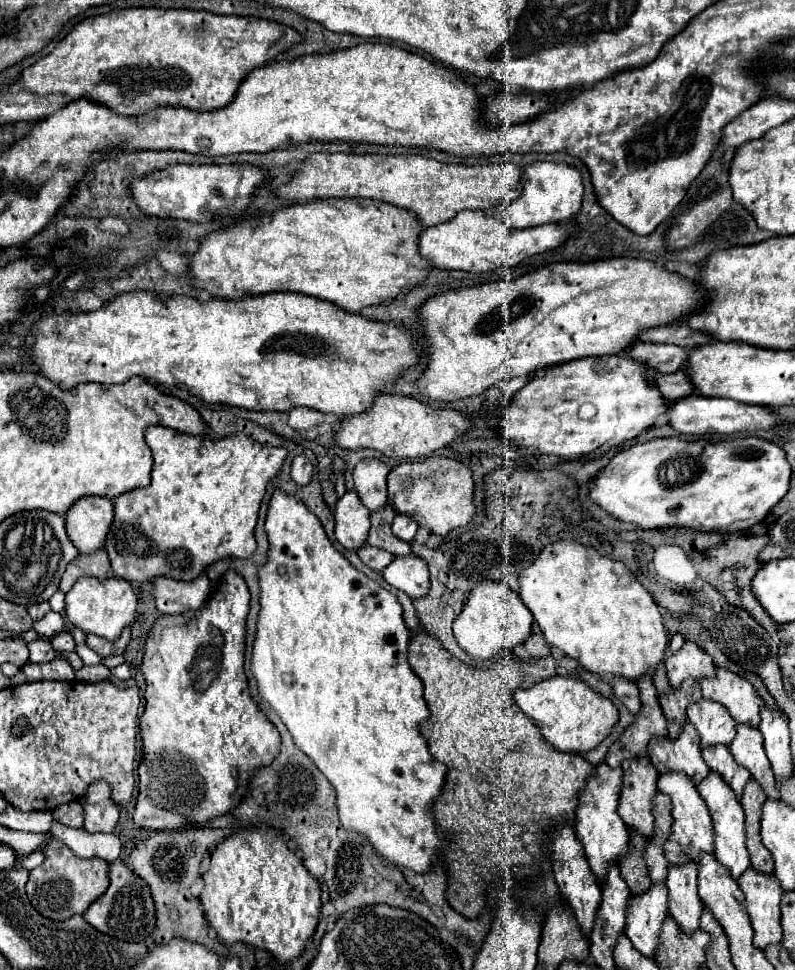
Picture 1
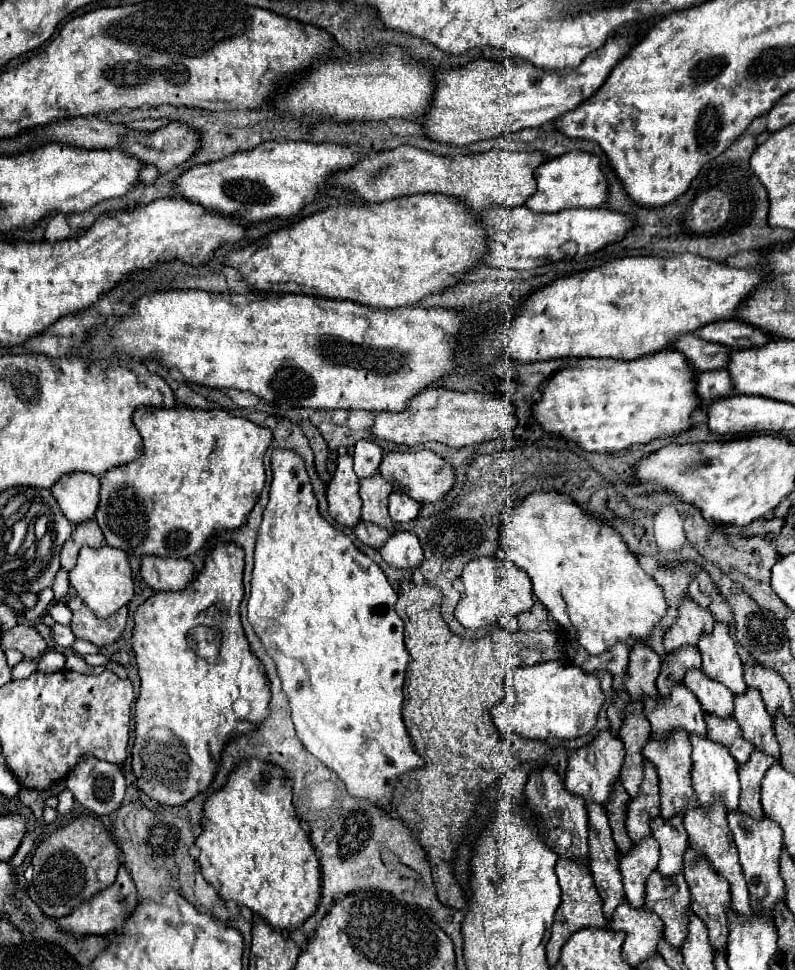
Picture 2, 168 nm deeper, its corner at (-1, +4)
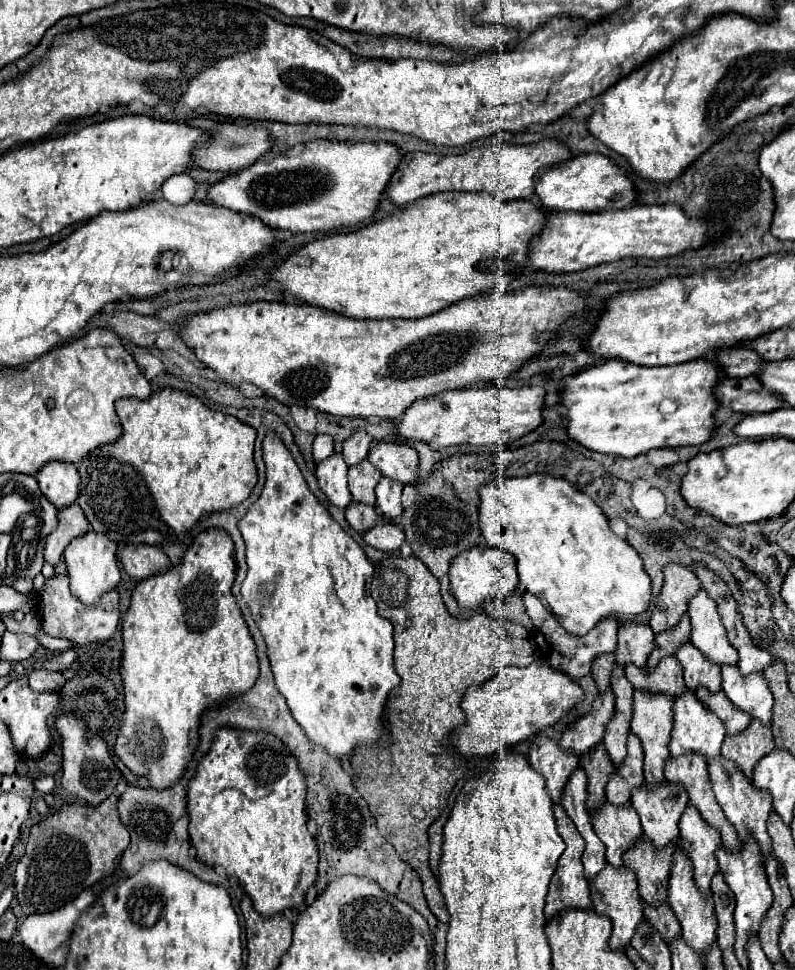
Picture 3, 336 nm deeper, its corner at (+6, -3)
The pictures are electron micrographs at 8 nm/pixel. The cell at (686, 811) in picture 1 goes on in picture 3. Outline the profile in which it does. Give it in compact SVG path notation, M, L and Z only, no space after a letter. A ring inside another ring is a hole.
M635 691L633 697L633 719L631 731L639 737L645 753L645 781L649 787L665 781L665 761L669 759L669 741L673 731L673 701L667 695L651 695L645 691Z

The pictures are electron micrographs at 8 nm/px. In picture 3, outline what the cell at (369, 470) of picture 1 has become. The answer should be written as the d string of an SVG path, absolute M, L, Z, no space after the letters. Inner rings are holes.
M357 431L353 437L349 437L343 443L343 457L349 467L359 465L363 459L367 459L371 449L371 437L365 431Z

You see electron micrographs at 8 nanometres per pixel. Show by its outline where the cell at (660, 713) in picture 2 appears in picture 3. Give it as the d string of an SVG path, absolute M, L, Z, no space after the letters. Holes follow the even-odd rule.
M665 657L665 661L661 661L661 665L653 669L653 673L645 669L637 669L635 665L629 665L629 669L625 669L625 677L633 685L633 689L639 689L639 691L661 693L661 695L669 695L671 699L677 699L685 693L681 665L675 657L669 657L669 659Z

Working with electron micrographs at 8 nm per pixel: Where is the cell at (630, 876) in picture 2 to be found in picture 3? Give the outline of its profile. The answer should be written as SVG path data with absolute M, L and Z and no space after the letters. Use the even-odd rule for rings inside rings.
M605 803L605 809L601 809L597 817L593 817L593 825L599 833L599 839L607 847L607 861L613 867L623 867L623 855L633 849L643 837L643 829L635 809L631 805L629 809L613 809L613 805Z

